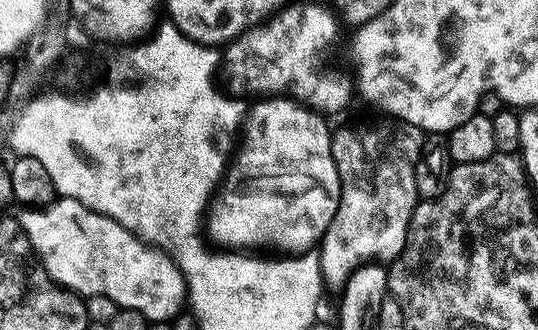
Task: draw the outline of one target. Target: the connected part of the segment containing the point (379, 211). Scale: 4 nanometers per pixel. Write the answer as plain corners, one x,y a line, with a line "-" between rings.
394,120
389,124
393,125
361,125
358,129
332,130
331,151
335,167
339,171
341,198
335,211
335,219
331,219
331,227
327,227
319,242
319,268
321,276
329,285
344,286
345,280
354,276
364,261
373,261
378,257
384,263
389,263
399,255
399,251
403,251
409,220
419,200
415,175
417,164
427,145
427,137
419,127
409,125
406,121

